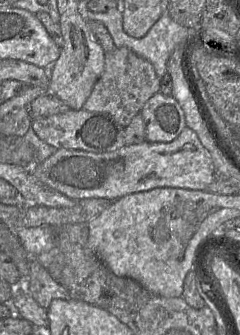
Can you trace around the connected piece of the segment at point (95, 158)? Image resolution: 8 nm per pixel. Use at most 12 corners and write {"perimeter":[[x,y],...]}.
{"perimeter":[[187,126],[167,143],[58,149],[30,170],[74,200],[206,190],[210,155]]}

